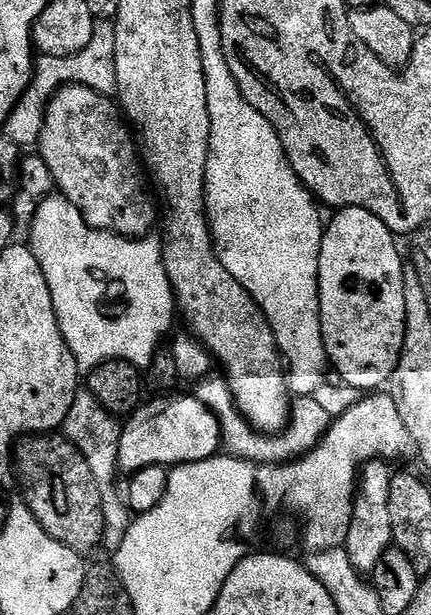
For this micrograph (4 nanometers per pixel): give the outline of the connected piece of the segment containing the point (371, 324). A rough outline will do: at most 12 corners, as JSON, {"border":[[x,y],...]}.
{"border":[[336,210],[320,247],[330,366],[386,388],[405,341],[397,235]]}

